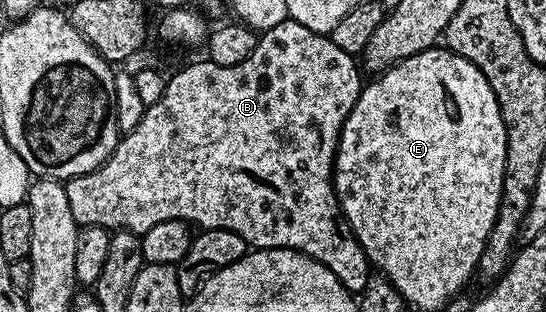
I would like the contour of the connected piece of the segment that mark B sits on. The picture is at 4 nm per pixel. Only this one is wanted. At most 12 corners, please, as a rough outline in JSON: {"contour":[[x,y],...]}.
{"contour":[[292,20],[193,62],[82,226],[164,220],[295,250],[361,294],[333,160],[354,55]]}

